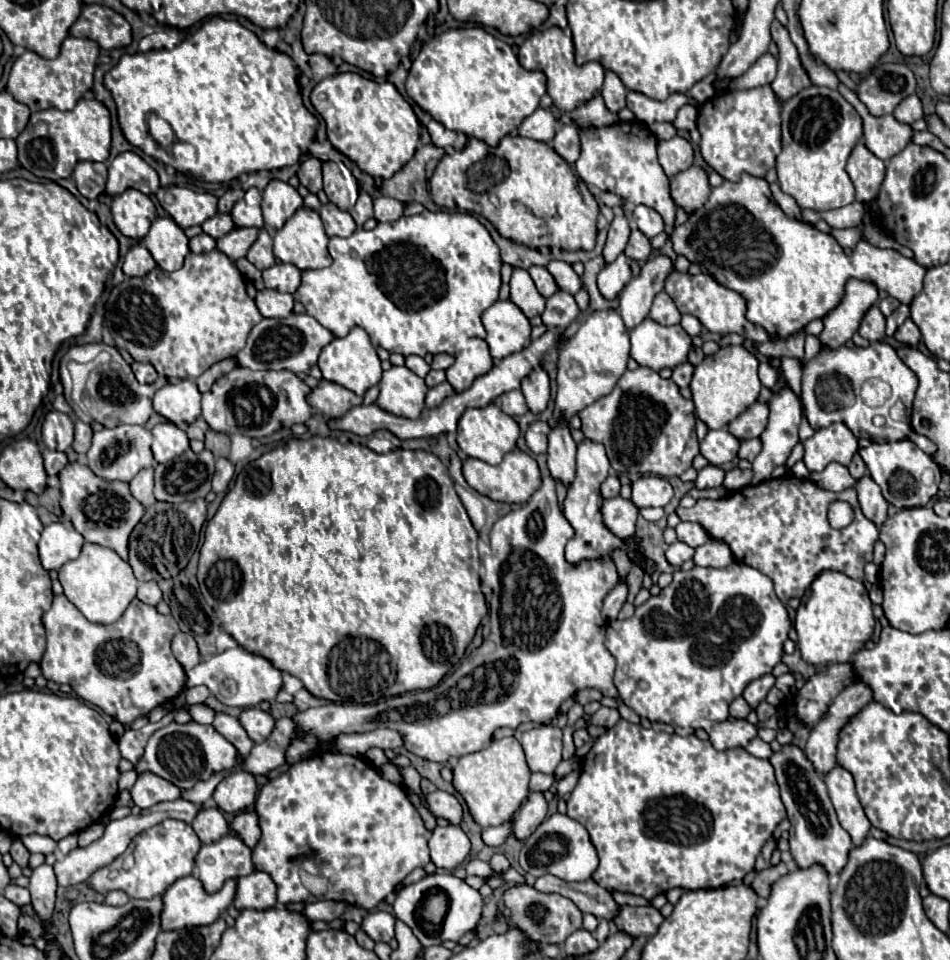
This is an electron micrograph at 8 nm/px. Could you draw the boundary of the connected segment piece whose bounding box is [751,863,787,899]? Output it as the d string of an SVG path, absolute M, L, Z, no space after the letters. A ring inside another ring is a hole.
M781 863L779 867L769 867L769 869L765 869L765 871L761 871L761 873L757 873L755 875L755 881L751 883L751 889L759 895L759 897L769 897L769 885L773 883L773 881L777 881L777 877L781 875L781 873L787 873L787 865L785 863Z

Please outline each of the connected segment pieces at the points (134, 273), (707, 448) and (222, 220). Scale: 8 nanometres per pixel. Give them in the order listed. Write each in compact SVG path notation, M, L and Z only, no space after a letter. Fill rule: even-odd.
M139 243L139 245L133 245L129 249L129 253L125 255L125 261L123 261L123 273L127 277L145 277L153 267L155 267L155 259L151 257L151 253Z
M711 429L707 431L705 439L701 441L701 455L713 463L727 467L735 457L739 449L739 439L735 439L727 429Z
M217 213L215 217L211 217L209 221L205 221L203 225L203 231L207 233L207 235L211 235L213 239L219 239L219 237L223 237L223 235L227 235L235 225L233 225L233 219L231 219L231 215L229 213Z

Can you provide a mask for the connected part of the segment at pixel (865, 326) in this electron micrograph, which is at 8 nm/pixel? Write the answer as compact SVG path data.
M873 305L859 327L859 335L865 337L867 341L881 341L885 337L885 315L879 311L877 305Z

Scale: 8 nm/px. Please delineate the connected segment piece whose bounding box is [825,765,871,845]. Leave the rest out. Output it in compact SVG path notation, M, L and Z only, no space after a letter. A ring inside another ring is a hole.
M835 765L825 775L825 783L827 783L829 797L837 811L841 827L851 835L853 845L861 845L861 841L865 841L871 825L861 809L861 803L857 801L853 775L847 769L843 769L841 765Z

